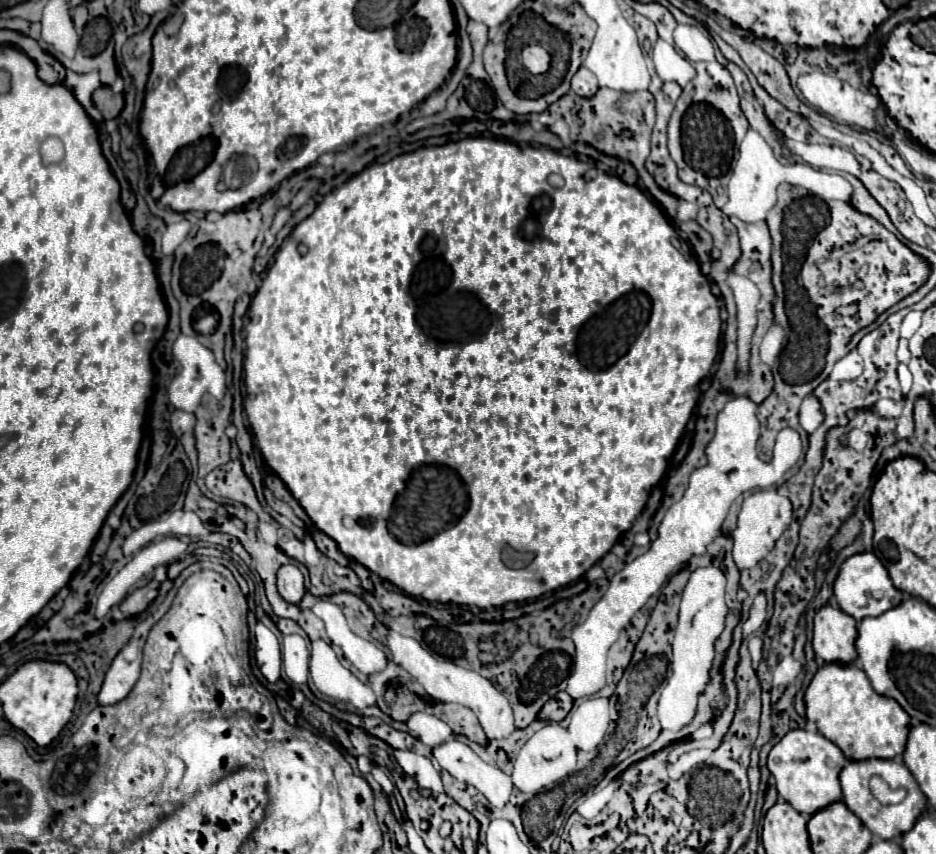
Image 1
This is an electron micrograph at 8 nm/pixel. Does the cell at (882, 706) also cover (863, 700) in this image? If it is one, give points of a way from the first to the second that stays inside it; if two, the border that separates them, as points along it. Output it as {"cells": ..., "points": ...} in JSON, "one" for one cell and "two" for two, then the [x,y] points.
{"cells":"one","points":[[872,709]]}

